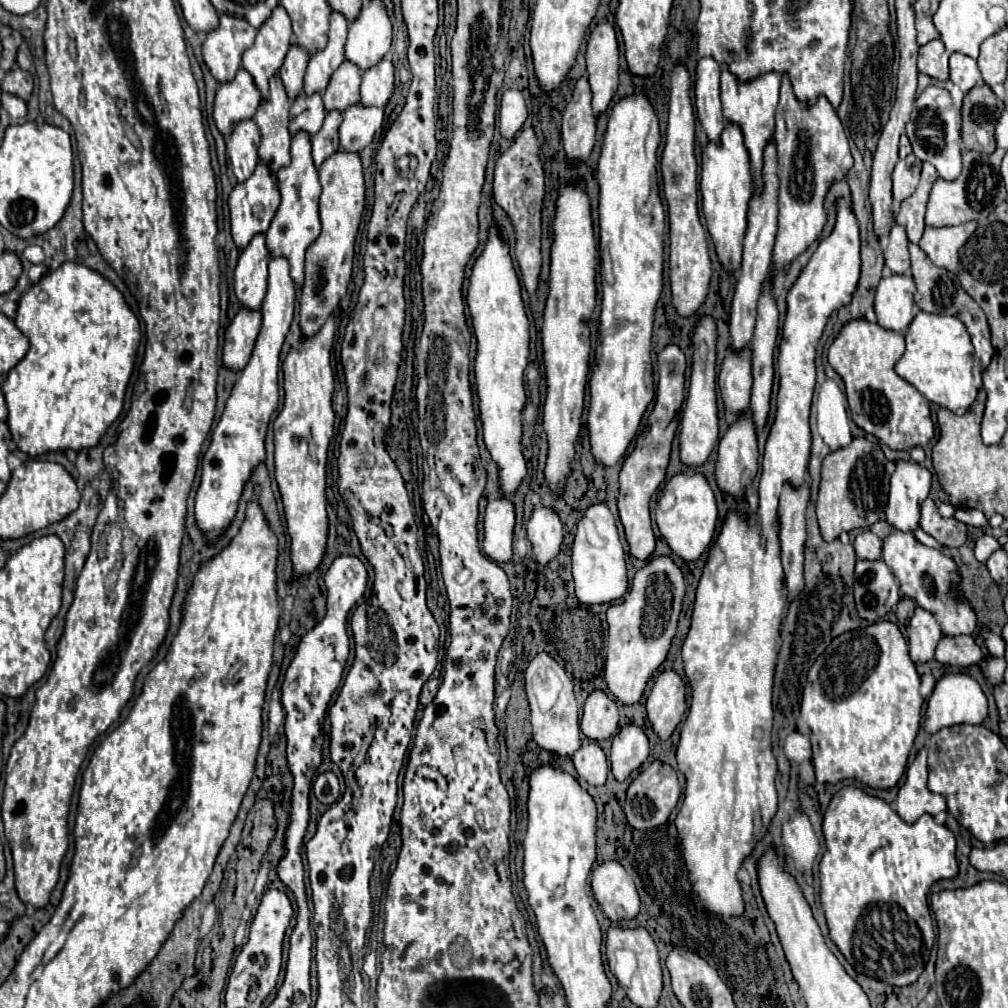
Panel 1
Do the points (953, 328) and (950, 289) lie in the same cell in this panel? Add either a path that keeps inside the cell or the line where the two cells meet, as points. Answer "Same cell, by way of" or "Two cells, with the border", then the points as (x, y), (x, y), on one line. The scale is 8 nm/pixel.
Two cells, with the border (917, 310), (935, 315), (953, 316), (960, 319), (971, 336), (974, 352), (981, 360), (981, 365), (984, 368)

